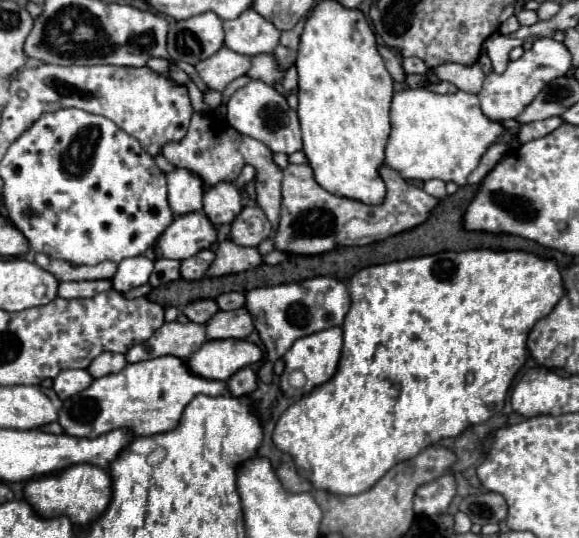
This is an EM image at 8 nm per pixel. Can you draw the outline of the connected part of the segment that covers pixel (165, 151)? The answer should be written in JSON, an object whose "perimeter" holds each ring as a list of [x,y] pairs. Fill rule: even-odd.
{"perimeter":[[[193,112],[191,124],[183,140],[179,142],[167,142],[161,148],[161,154],[175,166],[195,172],[205,186],[215,186],[217,182],[235,182],[243,164],[251,164],[255,168],[255,190],[257,190],[257,204],[267,214],[273,228],[279,224],[279,212],[281,212],[281,178],[283,170],[273,162],[273,152],[259,140],[251,136],[239,134],[235,128],[231,128],[223,118],[215,114],[201,114]]]}

